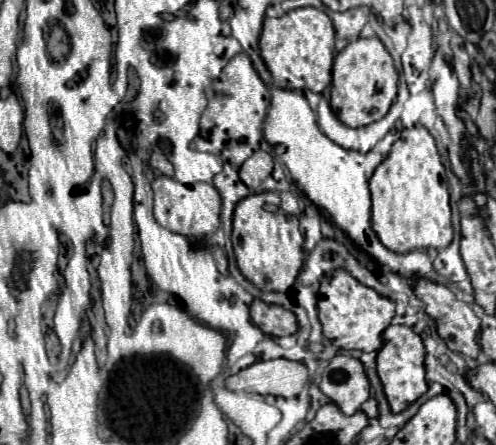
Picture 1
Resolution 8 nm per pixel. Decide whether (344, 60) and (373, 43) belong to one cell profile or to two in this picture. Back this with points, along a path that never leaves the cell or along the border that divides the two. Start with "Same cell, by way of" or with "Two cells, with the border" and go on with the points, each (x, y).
Same cell, by way of (349, 54)

